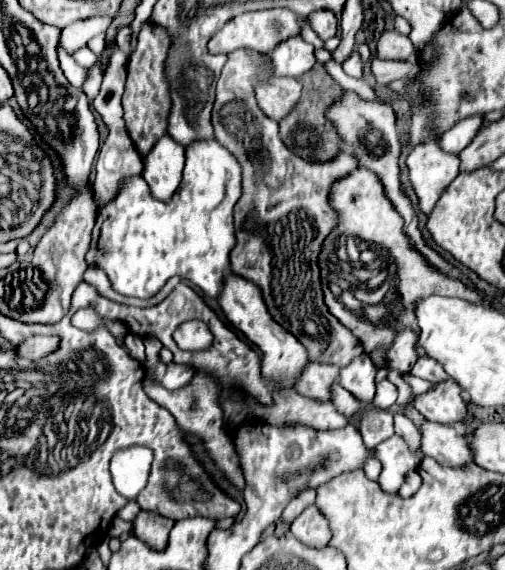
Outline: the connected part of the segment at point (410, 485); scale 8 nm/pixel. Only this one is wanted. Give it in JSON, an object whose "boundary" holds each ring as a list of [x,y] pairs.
{"boundary":[[[410,472],[408,476],[406,476],[406,482],[404,482],[404,486],[400,488],[400,496],[404,496],[404,498],[408,498],[408,496],[412,496],[418,488],[420,488],[420,484],[422,484],[422,478],[420,478],[420,474],[418,472]]]}

